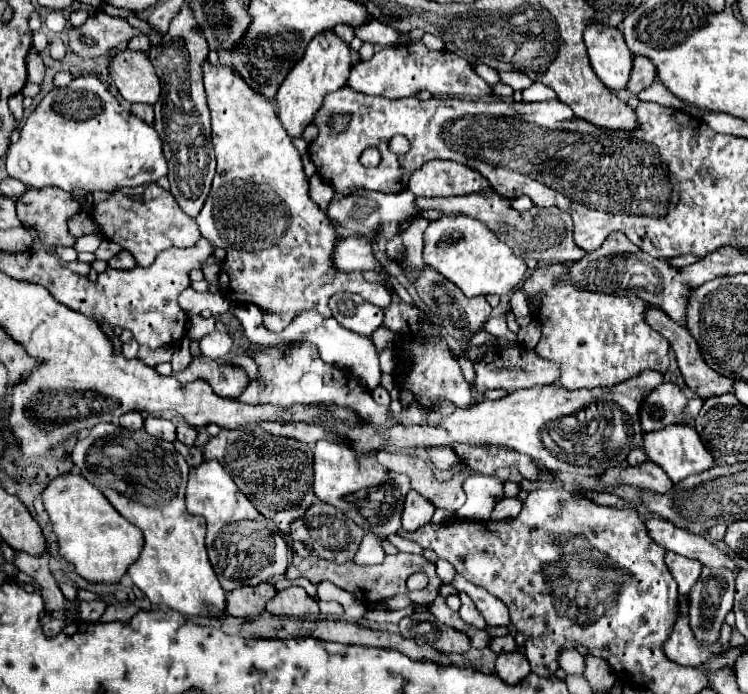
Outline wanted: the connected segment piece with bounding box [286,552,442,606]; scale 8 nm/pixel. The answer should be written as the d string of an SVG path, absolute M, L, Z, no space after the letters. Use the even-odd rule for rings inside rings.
M398 552L398 554L394 554L394 556L386 556L386 560L384 560L380 566L360 566L360 568L340 568L340 566L334 564L334 562L326 562L326 560L320 562L318 558L304 558L304 560L302 560L302 558L294 556L292 562L290 562L290 566L288 566L286 578L288 578L288 580L294 580L294 578L304 576L304 578L308 578L312 584L318 584L320 580L328 580L328 582L340 586L342 590L354 594L354 596L356 596L358 600L362 600L362 602L378 602L378 600L386 600L386 598L392 598L392 596L404 592L404 594L410 596L412 602L416 602L416 604L426 604L426 606L428 606L428 604L434 602L434 598L438 596L438 588L442 586L442 582L438 580L434 568L436 568L436 566L430 564L430 562L426 562L424 556L404 554L404 552ZM414 572L424 572L424 574L428 574L428 578L430 578L428 588L416 590L416 592L410 592L410 590L406 588L406 580L408 580L408 576L414 574Z

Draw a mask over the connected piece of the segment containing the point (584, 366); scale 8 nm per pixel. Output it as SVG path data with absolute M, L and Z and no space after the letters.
M542 264L538 266L532 276L526 278L522 284L522 292L528 298L540 298L538 308L534 310L534 320L542 326L542 338L536 344L536 354L544 360L560 364L560 378L554 386L578 390L578 388L614 388L644 370L656 370L664 374L668 370L668 340L664 340L658 332L654 332L644 322L646 302L638 300L636 296L612 296L612 294L598 294L578 288L570 274L568 264Z

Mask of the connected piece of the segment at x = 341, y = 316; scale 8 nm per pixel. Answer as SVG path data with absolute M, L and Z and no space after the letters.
M336 292L330 298L330 308L332 308L332 316L338 320L340 326L360 336L370 336L374 330L382 326L382 320L384 320L382 308L350 292Z

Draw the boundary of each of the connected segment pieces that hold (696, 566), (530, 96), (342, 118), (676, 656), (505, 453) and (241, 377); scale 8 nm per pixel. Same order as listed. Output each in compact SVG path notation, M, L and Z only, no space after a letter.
M666 552L666 566L668 566L670 574L674 576L674 580L678 582L680 596L686 596L690 592L692 584L698 580L702 564L694 562L694 560L686 560L684 556L678 556L674 552Z
M534 82L532 86L522 90L524 102L544 102L544 100L554 100L554 98L556 98L556 94L550 88L546 88L542 82Z
M334 114L330 116L330 128L332 132L344 132L350 124L350 116L348 114Z
M686 614L678 616L674 630L668 636L668 640L664 642L662 650L668 660L674 660L676 664L682 664L682 666L698 666L698 664L706 662L712 654L722 652L720 644L714 644L714 648L706 648L706 652L702 652L702 648L698 648L698 644L694 644L694 636L688 626Z
M456 444L454 448L466 462L468 468L480 474L494 474L498 468L518 468L524 478L536 480L542 478L542 474L536 470L532 460L528 456L522 456L508 448L474 448L466 444Z
M194 360L190 368L184 370L184 376L186 380L206 380L212 386L212 390L224 398L238 398L248 384L246 372L226 362L220 364Z

